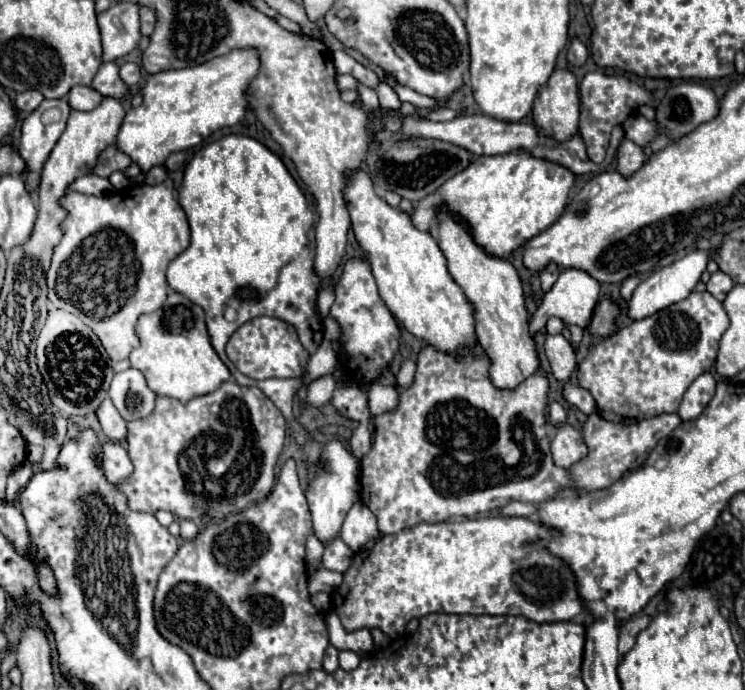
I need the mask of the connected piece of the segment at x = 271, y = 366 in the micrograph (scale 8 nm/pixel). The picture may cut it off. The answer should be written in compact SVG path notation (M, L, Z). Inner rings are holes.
M256 317L244 323L228 341L226 353L230 361L248 377L252 379L268 379L268 377L300 377L304 365L308 363L310 355L300 345L296 331L292 325L286 325L280 319L272 317Z

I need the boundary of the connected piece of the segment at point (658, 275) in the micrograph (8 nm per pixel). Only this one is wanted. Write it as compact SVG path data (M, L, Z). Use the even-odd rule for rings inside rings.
M696 249L696 251L690 251L688 255L684 255L682 259L674 261L672 265L654 271L646 281L642 281L636 287L632 299L628 301L628 315L632 319L644 319L644 317L650 317L650 315L662 311L664 307L668 307L672 303L686 299L692 293L692 289L696 287L696 283L700 281L700 275L706 271L706 263L708 263L710 255L712 255L712 249L708 249L708 251Z

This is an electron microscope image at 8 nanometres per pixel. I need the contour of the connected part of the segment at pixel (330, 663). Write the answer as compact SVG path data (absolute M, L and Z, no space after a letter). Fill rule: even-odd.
M328 647L326 653L324 653L324 671L332 673L338 669L338 649L336 647Z

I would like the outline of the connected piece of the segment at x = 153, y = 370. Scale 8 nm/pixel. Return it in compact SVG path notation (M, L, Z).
M168 291L168 299L158 311L138 319L136 335L140 339L140 347L130 353L130 363L134 369L144 373L148 387L156 395L188 403L194 397L212 393L220 383L232 379L232 373L210 343L202 309L176 291Z

